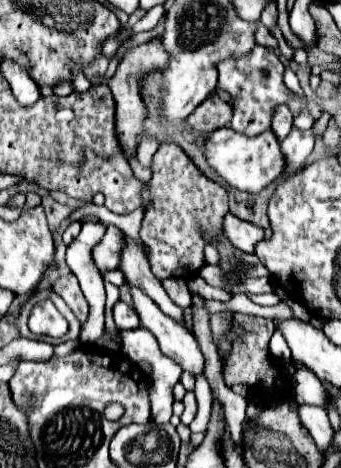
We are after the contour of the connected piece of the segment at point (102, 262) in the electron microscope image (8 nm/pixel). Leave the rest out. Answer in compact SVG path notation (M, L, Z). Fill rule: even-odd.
M110 224L106 228L104 238L92 250L94 262L100 268L100 272L116 270L120 266L120 248L124 248L124 232Z

